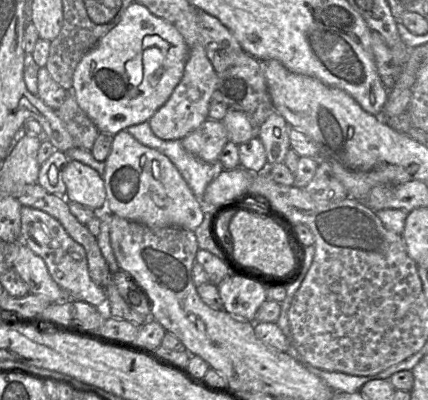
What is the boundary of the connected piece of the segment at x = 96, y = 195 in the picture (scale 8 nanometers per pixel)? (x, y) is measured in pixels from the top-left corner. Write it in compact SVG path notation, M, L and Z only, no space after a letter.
M70 160L63 172L66 185L65 198L68 202L77 202L101 212L106 207L106 191L103 176L95 169Z

